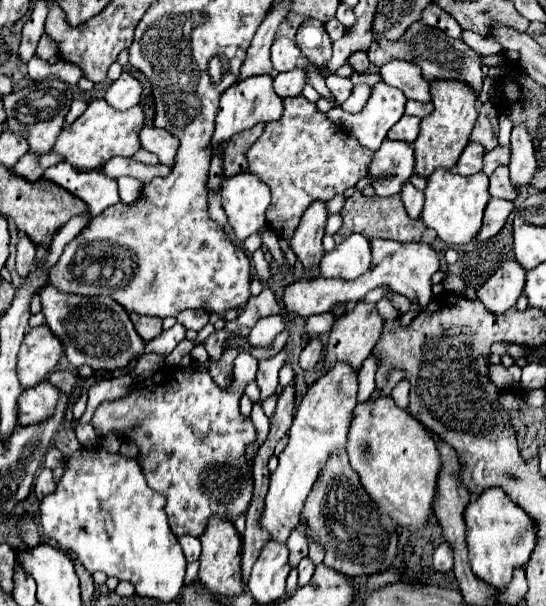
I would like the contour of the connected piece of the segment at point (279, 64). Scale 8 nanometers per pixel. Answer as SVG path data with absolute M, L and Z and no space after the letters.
M276 38L272 44L272 66L278 72L294 70L300 58L300 50L290 38Z

